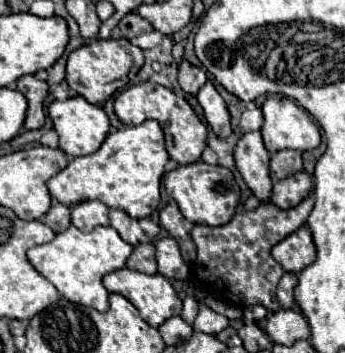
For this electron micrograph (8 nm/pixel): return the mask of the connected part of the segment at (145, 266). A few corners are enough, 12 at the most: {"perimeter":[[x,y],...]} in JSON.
{"perimeter":[[152,243],[138,245],[130,255],[128,269],[158,273]]}

